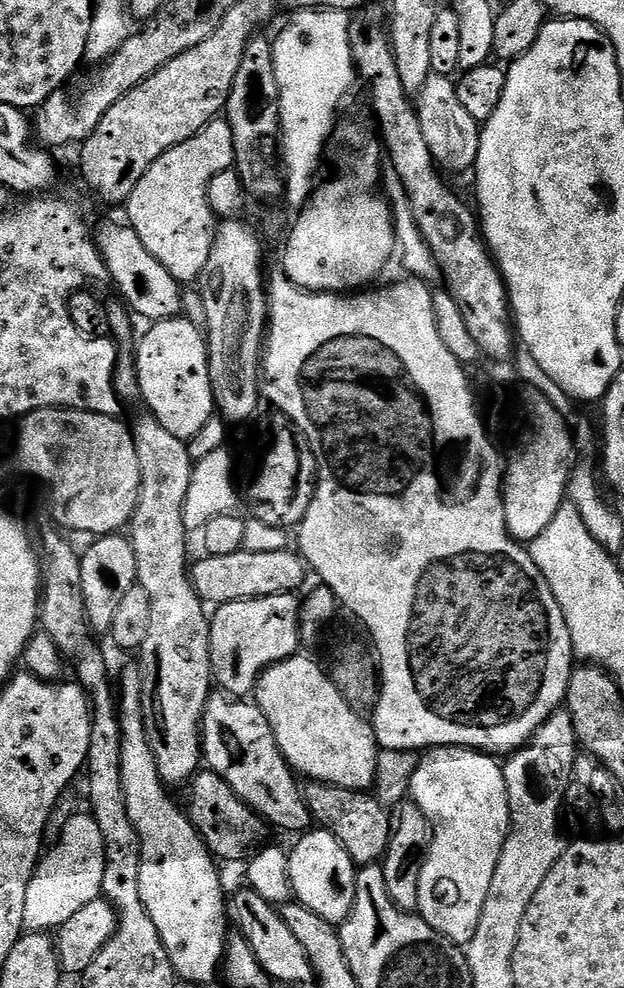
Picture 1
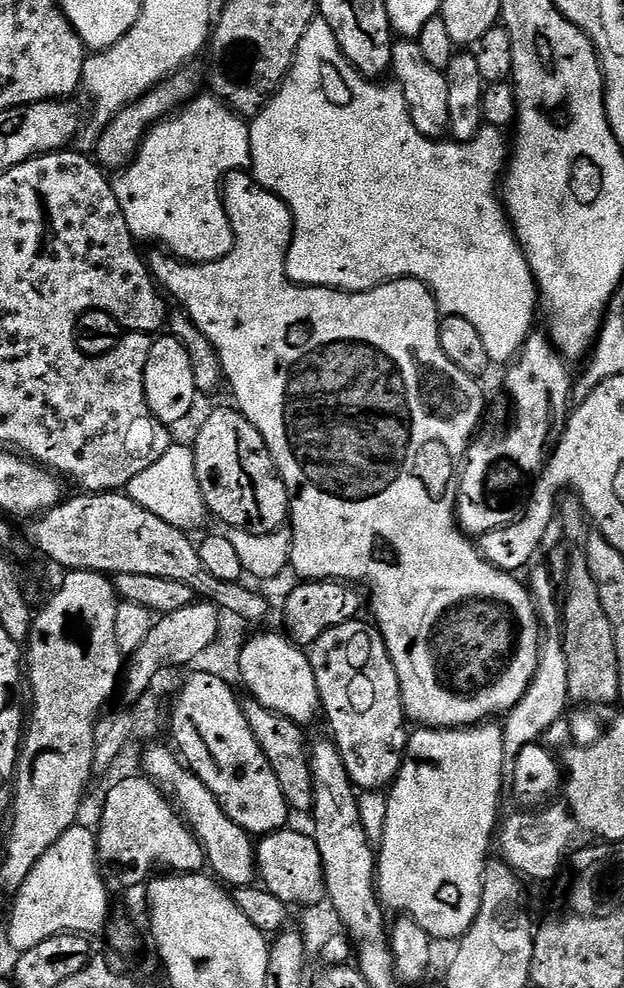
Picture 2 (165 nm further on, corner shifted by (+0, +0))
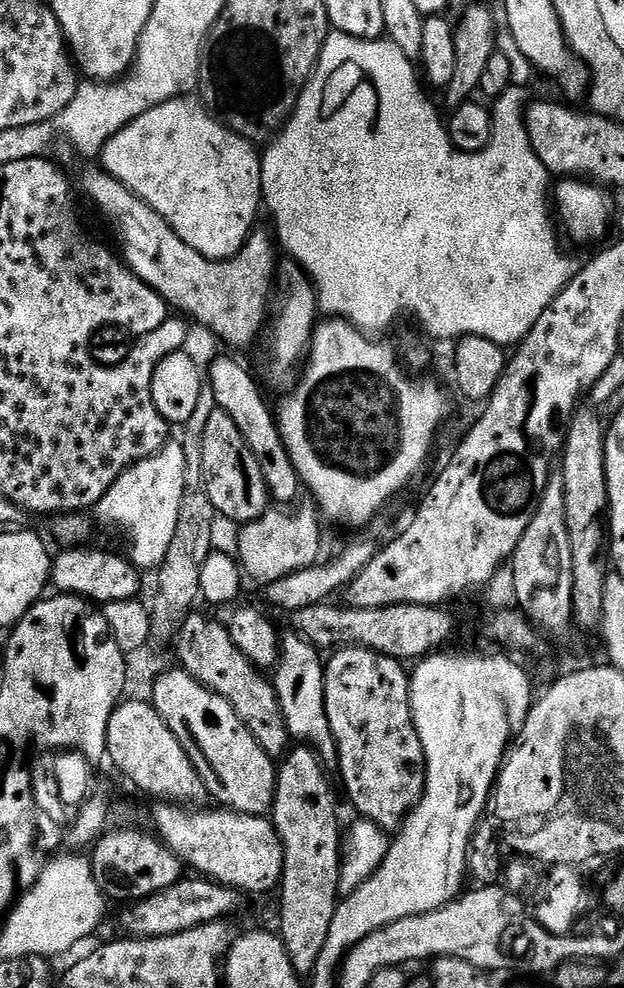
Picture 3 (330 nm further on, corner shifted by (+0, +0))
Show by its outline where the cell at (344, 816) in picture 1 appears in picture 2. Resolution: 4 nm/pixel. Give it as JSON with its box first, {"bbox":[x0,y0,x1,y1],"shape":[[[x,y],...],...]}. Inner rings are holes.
{"bbox":[243,700,312,814],"shape":[[[250,700],[243,705],[244,717],[259,744],[266,754],[270,766],[274,770],[274,778],[278,778],[278,786],[282,786],[282,794],[286,798],[289,809],[296,808],[304,814],[312,810],[312,766],[310,763],[309,745],[304,745],[303,727],[285,716],[264,708],[260,703]]]}

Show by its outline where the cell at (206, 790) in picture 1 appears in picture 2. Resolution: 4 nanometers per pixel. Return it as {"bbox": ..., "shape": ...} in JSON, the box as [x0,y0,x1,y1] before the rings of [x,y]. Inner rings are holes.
{"bbox":[96,774,206,890],"shape":[[[143,774],[123,780],[108,793],[96,832],[96,859],[105,881],[119,890],[144,884],[161,870],[172,874],[200,874],[206,868],[204,847],[198,838],[160,785]]]}

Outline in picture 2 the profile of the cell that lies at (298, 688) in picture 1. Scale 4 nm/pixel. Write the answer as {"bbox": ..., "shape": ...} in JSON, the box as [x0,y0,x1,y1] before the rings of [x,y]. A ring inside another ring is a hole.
{"bbox":[241,632,321,726],"shape":[[[276,632],[249,635],[241,650],[241,678],[253,701],[298,725],[308,726],[316,715],[321,715],[318,682],[308,660],[308,652],[287,635],[279,636]]]}

